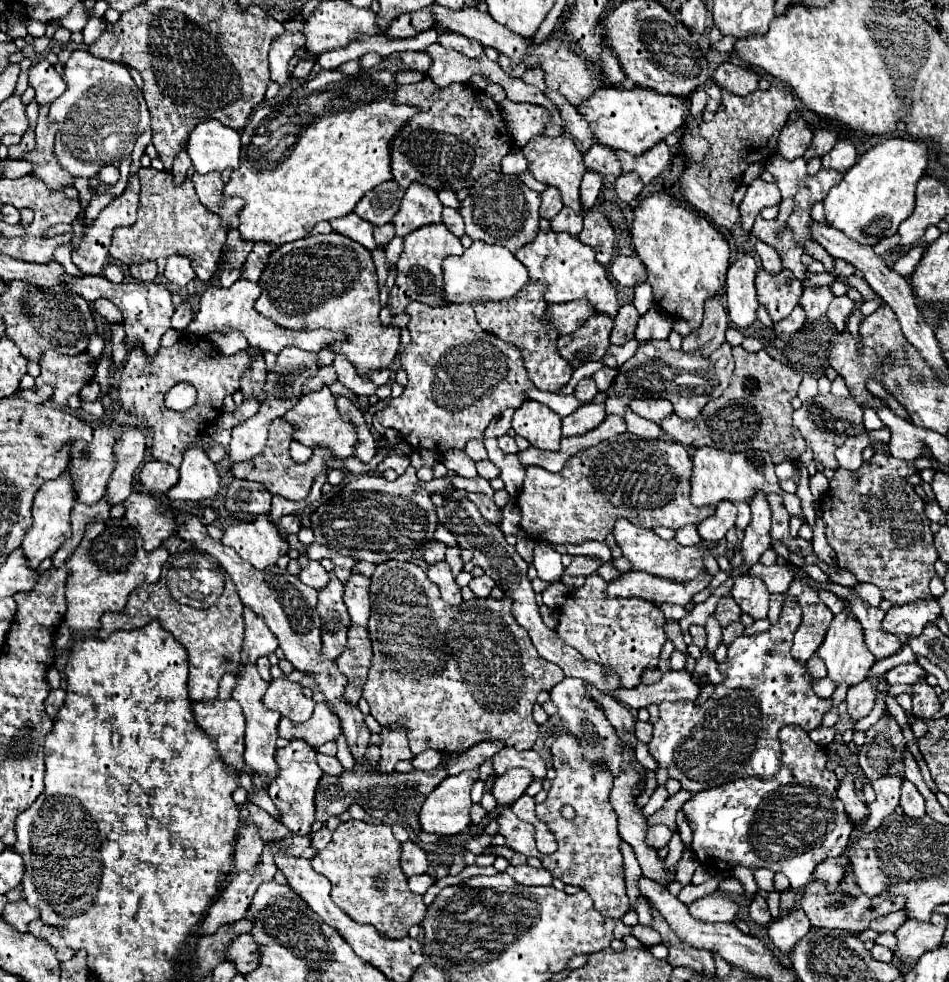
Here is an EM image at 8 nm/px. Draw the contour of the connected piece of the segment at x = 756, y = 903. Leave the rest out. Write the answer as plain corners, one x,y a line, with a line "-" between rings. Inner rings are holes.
756,895
754,901
752,901
752,905
750,905
750,917
752,917
754,923
760,925
767,925
772,919
767,901
763,897
760,897
760,895

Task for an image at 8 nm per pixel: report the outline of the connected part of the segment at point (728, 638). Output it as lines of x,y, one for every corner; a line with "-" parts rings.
734,621
734,623
730,623
730,625
726,625
724,629
722,629
722,635
724,635
724,643
732,643
736,637
740,637
740,635
744,635
744,625
742,625
742,621

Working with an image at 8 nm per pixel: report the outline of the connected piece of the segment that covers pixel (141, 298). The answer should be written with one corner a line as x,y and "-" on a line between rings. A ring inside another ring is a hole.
84,275
82,279
74,279
68,277
70,283
66,283
68,289
78,291
78,295
82,295
86,301
96,301
98,297
104,297
108,301
112,301
124,315
124,331
126,337
132,345
142,345
146,355
154,357
156,351
160,349
160,339
162,335
170,329
170,317
174,313
174,303
172,303
172,293
168,291
168,287
164,283
110,283
104,277
96,277
96,275

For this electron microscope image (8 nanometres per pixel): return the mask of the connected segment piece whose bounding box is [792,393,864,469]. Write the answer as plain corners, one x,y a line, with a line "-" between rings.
818,393
812,399
804,401
802,407
792,413
792,419
794,419
794,425
802,431
808,447
814,449
814,461
818,461
822,467
830,467
830,469
838,469
834,451
848,437
854,437
864,431
862,407
858,407
858,403
854,403
852,399
840,399
840,397
834,397
832,393
828,393
828,395

